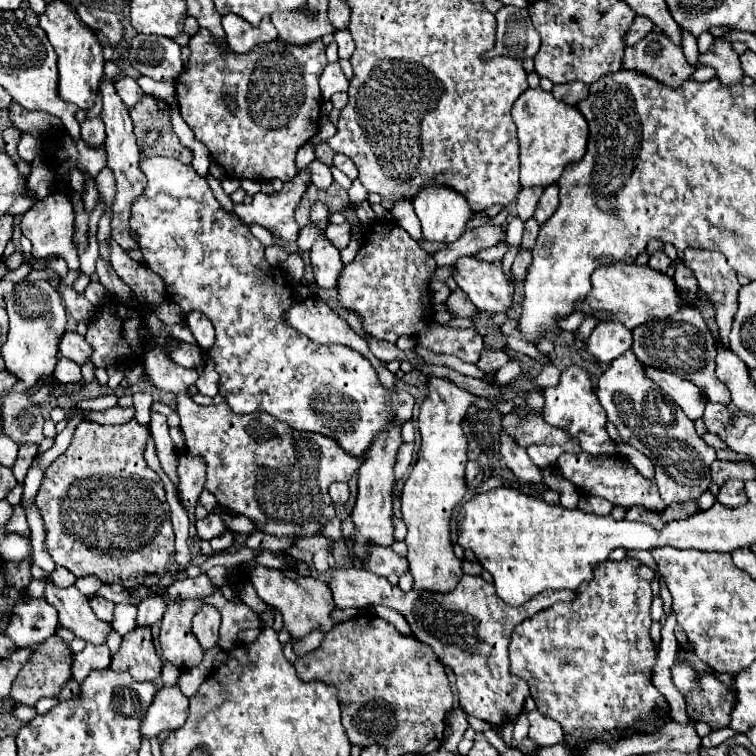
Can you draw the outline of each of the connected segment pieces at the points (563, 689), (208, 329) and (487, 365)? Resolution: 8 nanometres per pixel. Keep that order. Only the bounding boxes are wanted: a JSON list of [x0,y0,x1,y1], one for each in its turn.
[[509,558,667,736],[185,312,215,350],[477,346,509,374]]

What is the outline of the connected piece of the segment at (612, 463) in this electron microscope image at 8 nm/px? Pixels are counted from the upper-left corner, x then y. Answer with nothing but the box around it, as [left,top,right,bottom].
[557,452,665,512]

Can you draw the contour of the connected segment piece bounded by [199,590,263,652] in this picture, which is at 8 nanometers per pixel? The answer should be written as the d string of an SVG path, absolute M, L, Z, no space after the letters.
M213 590L213 594L199 600L199 606L211 604L221 612L221 650L231 650L237 644L237 634L247 628L263 628L263 622L257 612L253 612L247 604L227 600L221 590Z

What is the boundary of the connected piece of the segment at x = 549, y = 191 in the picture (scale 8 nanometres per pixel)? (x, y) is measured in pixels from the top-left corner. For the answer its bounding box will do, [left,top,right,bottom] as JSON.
[533,184,559,224]

